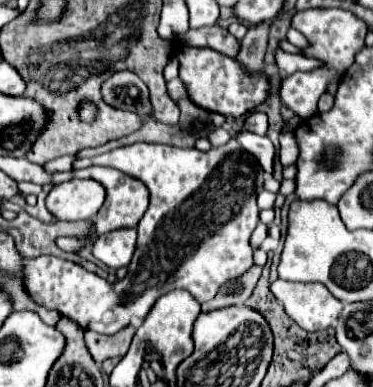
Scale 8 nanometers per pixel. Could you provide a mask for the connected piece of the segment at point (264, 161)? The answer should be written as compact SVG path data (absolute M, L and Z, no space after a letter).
M242 130L238 134L238 140L244 146L244 150L248 150L260 162L264 172L268 172L268 174L274 172L274 144L270 142L270 138L256 136L256 134Z

